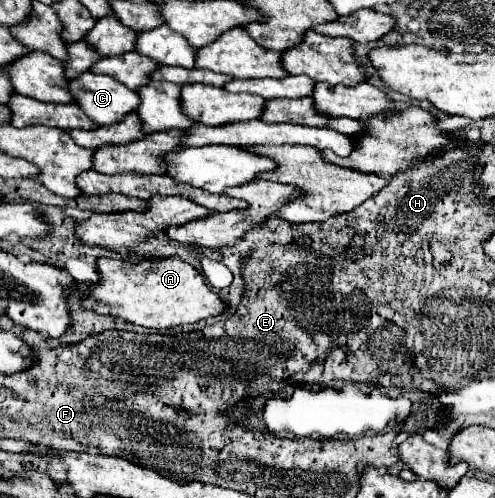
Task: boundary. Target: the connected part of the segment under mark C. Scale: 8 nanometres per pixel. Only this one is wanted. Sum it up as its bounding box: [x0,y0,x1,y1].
[69,73,137,125]

